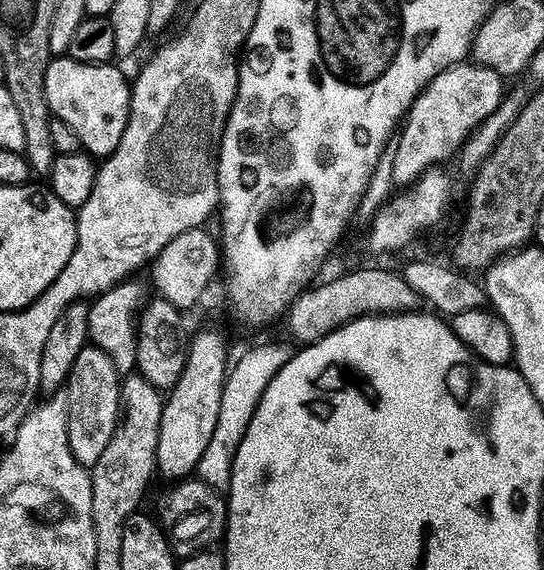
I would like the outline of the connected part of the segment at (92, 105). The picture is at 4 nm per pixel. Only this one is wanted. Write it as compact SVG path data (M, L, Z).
M54 57L44 77L51 116L64 121L76 133L79 144L94 157L114 152L130 119L131 84L122 76L120 68L112 66L109 62L81 63L69 57Z

